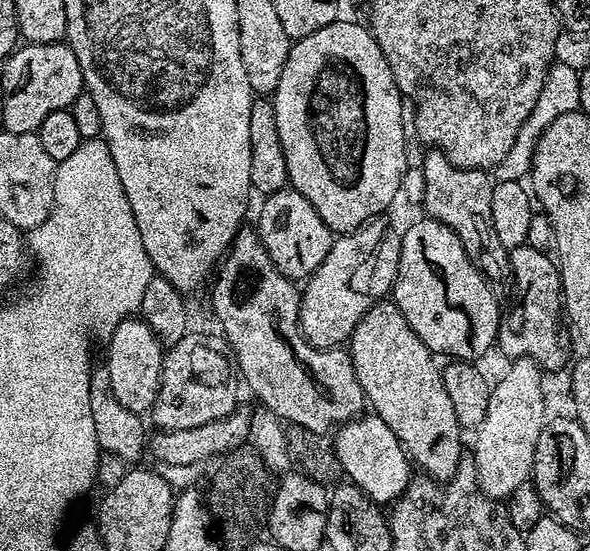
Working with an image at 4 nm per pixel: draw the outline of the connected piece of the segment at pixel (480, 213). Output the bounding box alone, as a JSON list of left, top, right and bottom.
[422,151,514,295]

